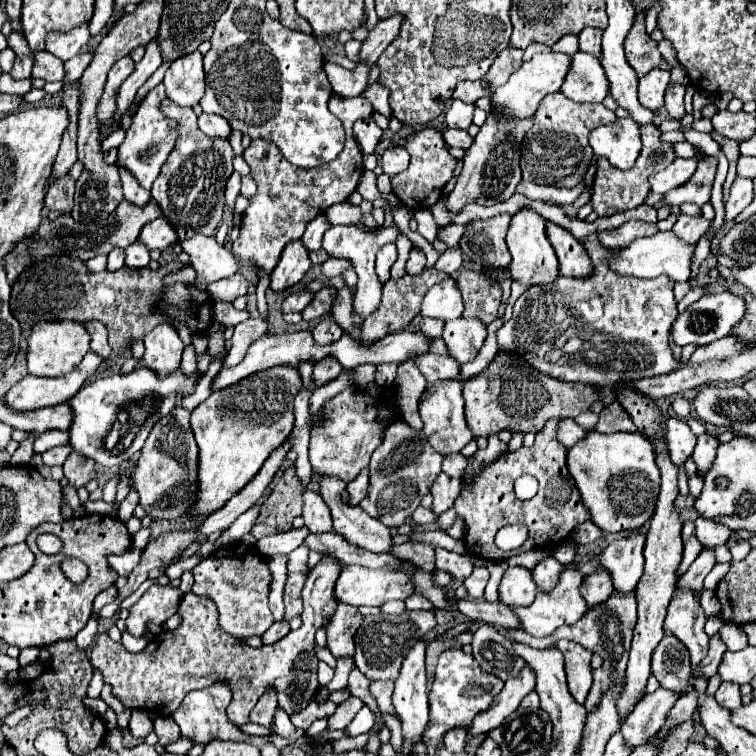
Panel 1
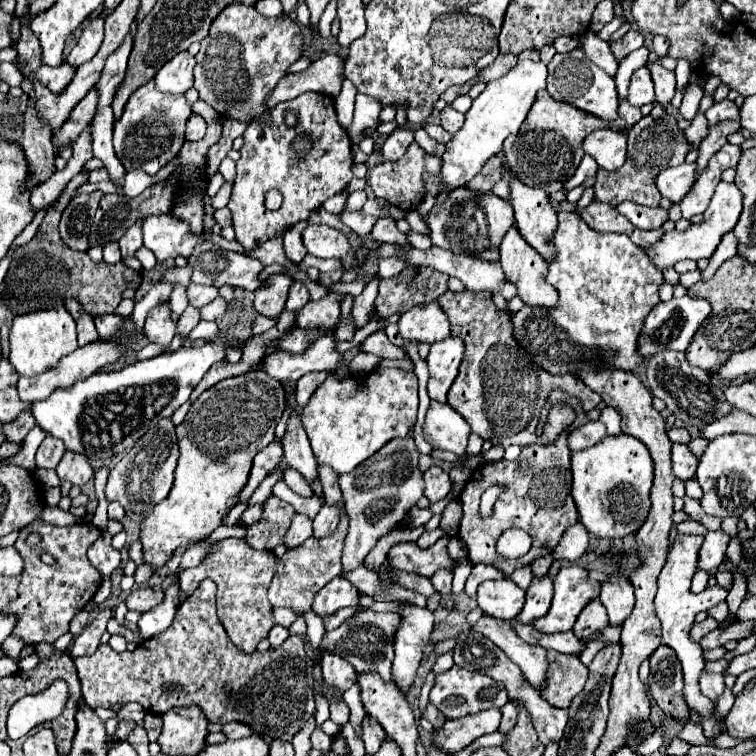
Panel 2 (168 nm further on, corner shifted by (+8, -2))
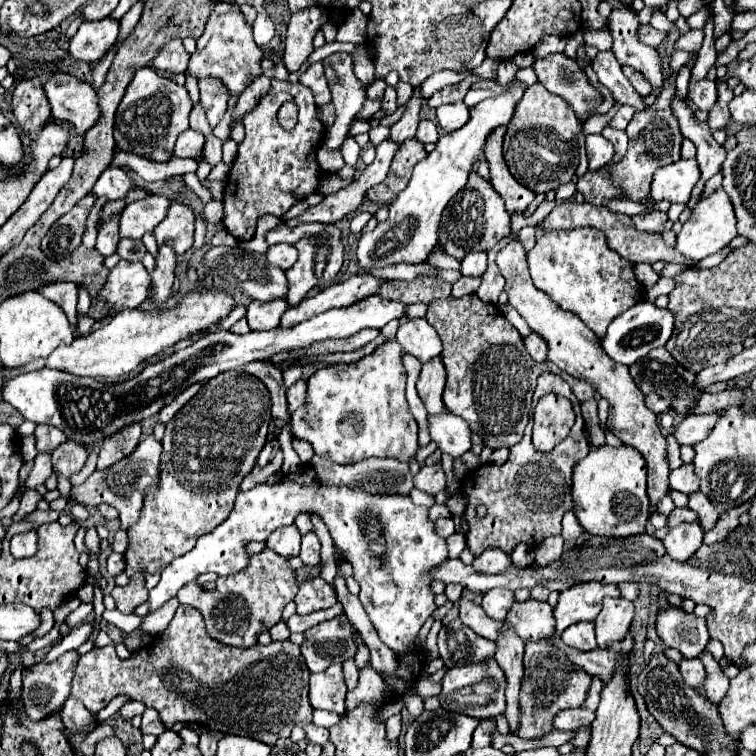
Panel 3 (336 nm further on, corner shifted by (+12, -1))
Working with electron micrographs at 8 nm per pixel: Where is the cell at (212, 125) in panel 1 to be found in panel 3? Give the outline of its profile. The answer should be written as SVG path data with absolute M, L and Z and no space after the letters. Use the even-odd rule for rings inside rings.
M184 130L178 140L176 140L176 148L174 148L174 156L180 158L196 158L200 156L200 150L204 146L204 134L198 130Z

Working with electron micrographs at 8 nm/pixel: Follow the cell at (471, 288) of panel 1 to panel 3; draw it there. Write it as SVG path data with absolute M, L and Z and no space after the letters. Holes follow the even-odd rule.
M468 294L468 296L458 298L458 300L450 296L450 298L444 298L444 300L430 302L428 312L426 312L426 320L436 328L436 332L442 338L442 344L444 344L442 362L444 362L446 372L448 372L446 388L444 388L444 404L446 404L448 412L464 418L470 424L470 430L480 434L484 446L488 446L492 450L496 450L500 446L510 448L510 446L514 446L522 440L524 428L528 424L528 414L530 414L530 408L532 408L532 394L536 390L536 380L542 372L554 372L554 374L560 374L564 378L570 378L570 388L580 402L594 398L594 390L586 382L576 380L572 376L566 376L552 362L540 364L540 362L532 360L524 342L522 342L522 336L504 318L500 308L494 306L494 304L482 302L476 294Z

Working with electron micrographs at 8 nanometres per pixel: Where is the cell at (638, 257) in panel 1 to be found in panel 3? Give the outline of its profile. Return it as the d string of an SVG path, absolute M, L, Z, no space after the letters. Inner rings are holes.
M720 188L720 190L714 190L708 198L704 198L698 208L694 208L690 220L682 226L682 230L676 238L676 250L680 254L684 254L686 258L698 262L698 260L702 260L706 256L712 256L714 252L722 250L734 236L736 236L734 208L728 200L728 194Z

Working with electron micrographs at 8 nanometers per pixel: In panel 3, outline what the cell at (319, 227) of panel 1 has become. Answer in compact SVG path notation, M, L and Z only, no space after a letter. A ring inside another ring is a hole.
M282 242L282 244L270 246L268 252L266 252L266 258L268 258L270 264L274 264L274 266L278 266L282 270L288 270L298 260L298 250L294 248L294 244Z

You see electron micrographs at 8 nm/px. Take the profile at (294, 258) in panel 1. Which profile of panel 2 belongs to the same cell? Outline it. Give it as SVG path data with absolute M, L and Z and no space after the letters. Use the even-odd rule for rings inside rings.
M288 275L268 277L268 287L258 289L254 293L254 309L264 317L278 319L280 313L284 311L290 283L292 283L292 277L288 277Z

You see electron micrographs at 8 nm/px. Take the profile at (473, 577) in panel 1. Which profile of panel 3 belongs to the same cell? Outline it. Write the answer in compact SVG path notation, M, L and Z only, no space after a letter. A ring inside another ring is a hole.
M488 548L478 558L474 558L472 566L480 574L500 574L500 572L506 572L508 566L512 566L512 560L504 552L496 548Z

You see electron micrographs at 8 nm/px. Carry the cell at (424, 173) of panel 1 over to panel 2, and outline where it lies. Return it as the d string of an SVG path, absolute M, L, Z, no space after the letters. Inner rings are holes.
M412 143L400 161L384 161L384 163L376 165L368 175L368 183L378 199L386 199L388 203L398 205L404 211L412 211L412 209L416 209L416 205L420 203L420 197L422 197L422 189L424 189L422 173L426 173L426 171L438 173L438 169L440 169L440 157L428 155L420 145Z

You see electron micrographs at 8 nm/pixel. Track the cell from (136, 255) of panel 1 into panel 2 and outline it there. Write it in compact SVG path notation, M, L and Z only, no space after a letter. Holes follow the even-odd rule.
M136 221L136 225L132 225L132 229L128 229L124 233L124 237L118 241L120 243L120 249L122 249L122 259L126 257L134 257L134 253L142 247L142 225L144 221Z

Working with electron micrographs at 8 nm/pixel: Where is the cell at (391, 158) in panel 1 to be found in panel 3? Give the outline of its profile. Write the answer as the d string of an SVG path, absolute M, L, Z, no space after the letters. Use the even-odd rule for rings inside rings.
M414 88L414 94L412 98L408 100L408 108L404 112L404 116L390 126L390 138L394 144L402 144L404 140L408 138L414 138L416 136L416 128L420 124L420 118L418 118L418 112L420 112L420 92L418 88Z

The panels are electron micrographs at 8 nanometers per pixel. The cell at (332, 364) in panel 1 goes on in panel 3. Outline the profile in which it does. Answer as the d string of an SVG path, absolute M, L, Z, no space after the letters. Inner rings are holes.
M298 380L296 384L292 384L290 388L288 388L288 408L290 408L290 412L294 412L298 406L302 406L304 404L304 400L306 400L306 380Z

